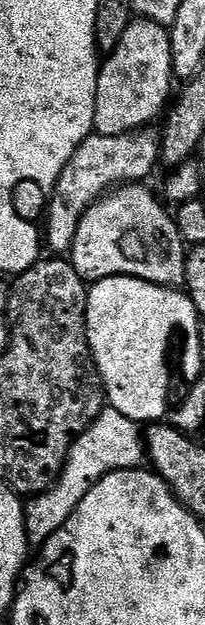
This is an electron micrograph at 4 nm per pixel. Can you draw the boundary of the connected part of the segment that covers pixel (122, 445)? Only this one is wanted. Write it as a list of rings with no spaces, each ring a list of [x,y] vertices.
[[[105,407],[97,419],[73,443],[67,456],[61,475],[55,480],[55,486],[43,493],[34,494],[26,502],[23,510],[27,544],[41,547],[63,524],[77,511],[81,499],[105,479],[105,475],[122,469],[137,469],[145,461],[145,433],[140,422],[121,415],[121,411]]]

